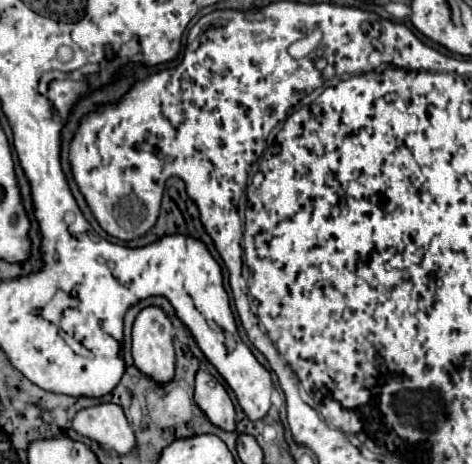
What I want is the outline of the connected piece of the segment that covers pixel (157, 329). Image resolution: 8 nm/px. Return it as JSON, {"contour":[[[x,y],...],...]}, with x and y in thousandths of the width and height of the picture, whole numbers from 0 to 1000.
{"contour":[[[316,659],[303,664],[282,698],[282,776],[286,789],[311,810],[320,815],[328,828],[345,832],[358,828],[367,819],[371,806],[371,750],[367,750],[367,703],[362,690],[350,681],[350,672],[333,659]]]}

